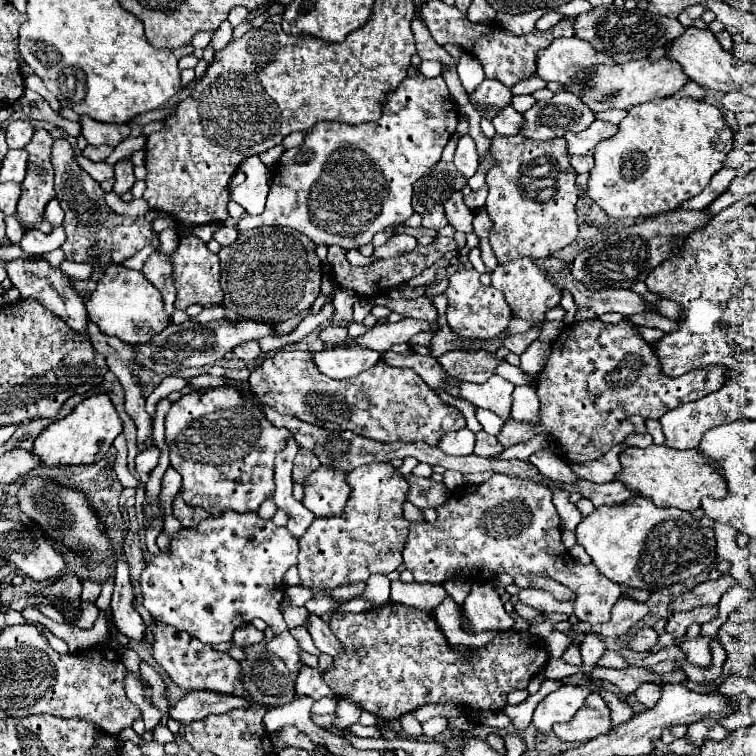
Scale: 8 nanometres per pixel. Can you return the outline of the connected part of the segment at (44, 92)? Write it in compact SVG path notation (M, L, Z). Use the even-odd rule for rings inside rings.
M36 74L27 76L24 78L24 84L26 88L38 93L42 98L48 101L50 107L52 107L56 113L59 113L59 110L62 107L61 104L57 98L50 91L48 91L48 89L46 89L40 77Z

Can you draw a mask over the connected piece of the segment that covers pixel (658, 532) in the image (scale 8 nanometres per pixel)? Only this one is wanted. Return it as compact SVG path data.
M632 497L620 505L596 507L576 527L576 543L586 549L594 565L612 581L626 587L658 589L682 583L710 567L716 559L712 529L706 529L688 511L656 507L646 497Z

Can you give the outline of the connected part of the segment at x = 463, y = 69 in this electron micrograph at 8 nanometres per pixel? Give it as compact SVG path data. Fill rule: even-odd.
M462 53L462 57L458 59L458 77L470 95L476 89L476 85L484 81L480 61L476 61L476 57L472 57L470 53Z

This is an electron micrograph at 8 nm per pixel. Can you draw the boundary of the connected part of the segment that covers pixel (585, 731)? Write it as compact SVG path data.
M590 693L586 697L586 703L578 709L576 717L572 717L572 721L564 725L556 725L554 733L562 741L572 743L584 743L598 735L610 735L612 733L610 709L598 693Z

